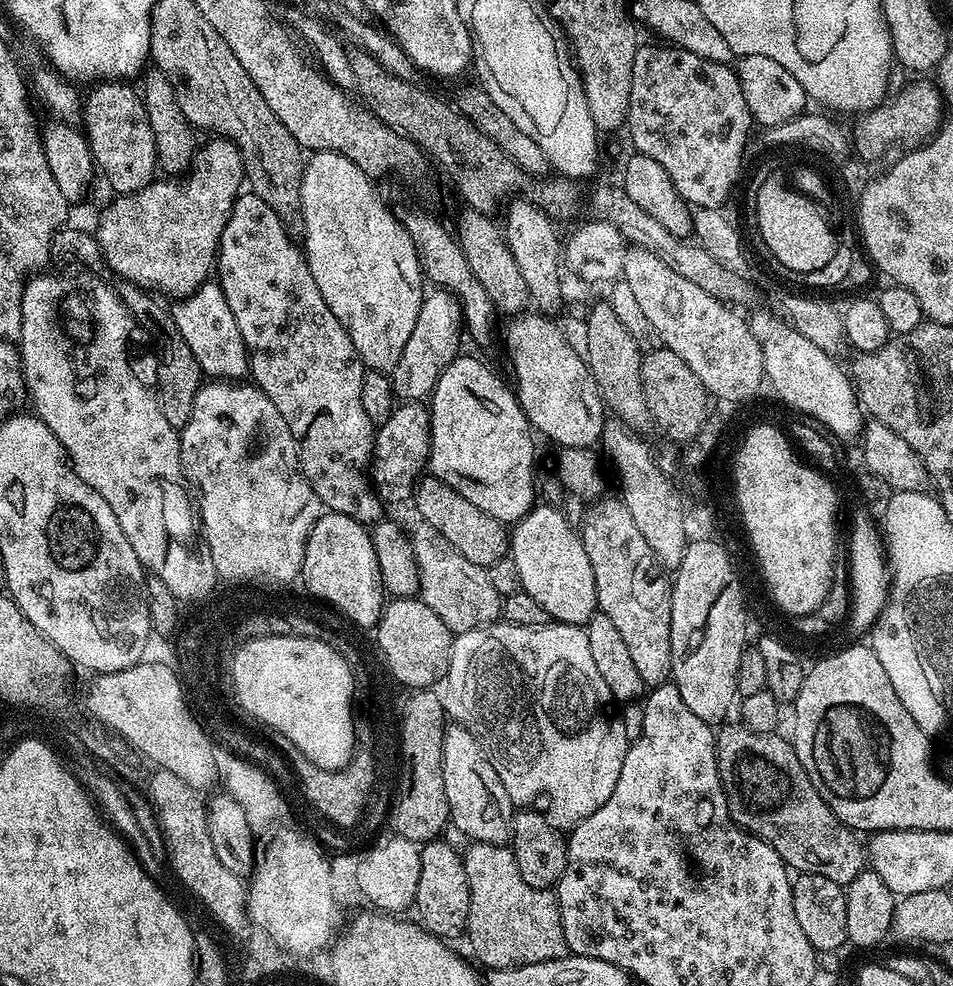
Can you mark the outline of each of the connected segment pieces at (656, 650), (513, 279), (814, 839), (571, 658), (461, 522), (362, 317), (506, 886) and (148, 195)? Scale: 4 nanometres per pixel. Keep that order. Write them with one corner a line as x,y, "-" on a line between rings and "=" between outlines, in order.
597,499
587,505
584,521
578,526
580,540
586,546
590,567
594,569
596,606
606,614
622,634
630,659
646,686
663,684
672,675
670,654
670,610
673,585
663,576
646,538
642,538
630,510
623,500
=
465,207
464,213
454,224
454,235
460,242
462,254
466,254
466,262
470,262
470,270
478,282
482,282
482,290
490,294
490,302
494,302
497,313
520,314
529,307
530,297
526,278
522,278
522,270
518,262
514,262
514,254
510,254
508,244
499,223
492,221
493,217
486,212
476,212
=
743,722
727,724
715,733
716,761
733,822
765,840
797,873
822,874
841,886
854,882
866,868
865,845
856,841
857,833
846,827
814,790
791,743
775,731
756,732
=
493,622
484,624
481,628
466,630
459,633
452,641
452,653
448,659
448,671
442,681
442,699
444,710
449,721
470,730
470,734
480,743
480,749
488,755
488,760
494,766
502,786
506,786
506,794
510,794
513,805
532,806
535,800
544,799
542,811
554,827
561,830
571,830
578,822
590,818
610,794
614,794
614,786
618,786
618,774
622,774
622,762
628,753
629,740
619,719
608,709
613,703
606,682
602,682
602,674
598,674
598,666
594,666
594,658
590,654
590,642
586,642
583,627
578,624
557,624
549,622
536,627
=
424,474
417,479
414,491
414,503
416,502
416,512
423,523
434,526
446,542
462,558
474,562
480,568
489,568
498,558
509,555
510,552
510,532
498,518
490,518
486,510
478,510
470,498
462,498
458,490
446,486
438,477
431,474
=
329,150
311,153
304,165
302,194
300,195
302,237
304,236
302,251
304,257
308,260
310,274
314,274
314,282
318,282
318,290
322,290
322,298
326,298
326,306
330,306
334,318
338,318
338,322
342,322
346,334
350,334
350,342
354,342
360,359
364,361
369,369
391,370
395,368
398,358
402,358
402,350
406,350
406,341
410,339
410,333
414,331
414,322
418,322
418,310
420,309
420,303
424,301
426,288
420,285
420,280
422,281
420,260
416,257
416,247
410,238
410,234
406,234
406,230
398,222
398,218
392,212
391,207
387,203
384,205
383,198
376,193
376,188
372,184
375,184
373,177
364,173
358,165
350,162
350,158
346,158
340,152
=
472,842
462,855
466,882
470,882
466,940
472,943
472,952
485,964
485,969
517,968
569,955
555,891
528,885
518,874
511,847
=
212,138
209,144
199,145
198,151
192,157
192,166
190,171
183,178
156,178
152,183
139,188
137,192
125,192
117,195
116,200
112,200
100,212
100,221
94,227
94,235
96,241
100,243
100,254
103,263
109,264
114,271
117,272
117,277
120,280
129,280
138,285
139,288
147,288
153,293
161,294
165,292
171,298
183,298
189,296
191,292
197,292
203,284
213,275
214,265
218,259
218,249
220,246
220,235
226,226
226,222
232,213
232,203
242,191
242,185
245,183
246,177
244,174
244,159
240,153
240,147
235,142
227,138

